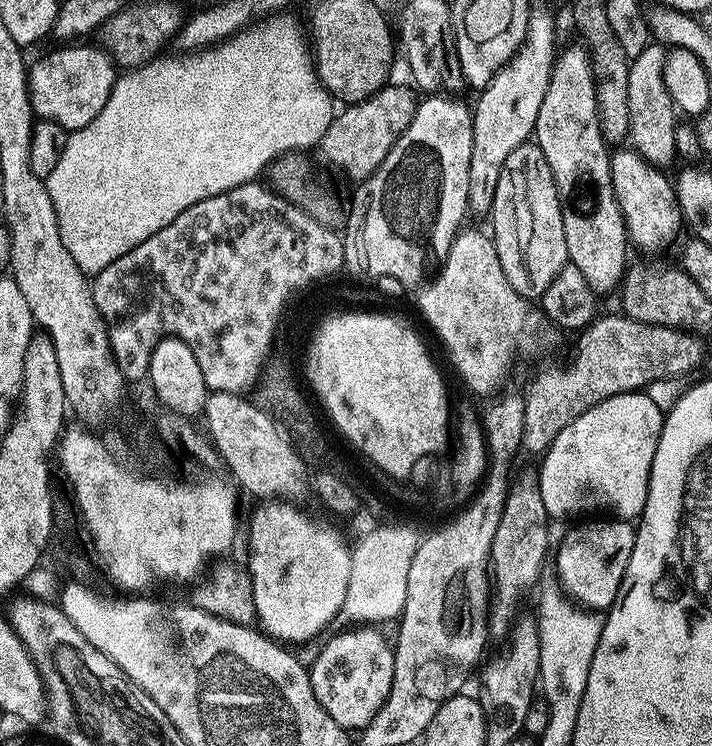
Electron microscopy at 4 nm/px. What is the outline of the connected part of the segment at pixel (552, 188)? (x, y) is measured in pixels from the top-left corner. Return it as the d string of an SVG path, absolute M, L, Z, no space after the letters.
M535 142L518 146L518 150L506 157L506 166L502 166L502 174L498 178L498 190L494 190L491 220L490 235L510 286L514 286L525 300L539 301L558 270L569 263L569 258L554 174L550 170L550 162L546 162L546 154L542 154Z

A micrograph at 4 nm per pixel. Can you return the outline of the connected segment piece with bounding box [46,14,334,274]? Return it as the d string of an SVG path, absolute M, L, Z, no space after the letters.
M268 14L263 18L257 19L255 22L248 24L239 31L233 33L232 36L225 37L219 43L210 44L199 50L189 51L187 54L176 54L180 56L161 55L159 58L150 61L149 64L143 64L140 68L133 68L125 71L123 74L117 75L116 84L110 90L110 98L106 98L106 106L102 106L102 110L98 110L98 118L94 118L94 122L86 122L86 126L77 128L67 133L67 140L64 148L60 152L57 165L51 170L50 176L46 179L48 185L48 193L50 194L50 202L54 202L54 214L58 218L58 234L62 234L62 246L66 246L66 250L70 250L70 258L74 258L74 262L78 262L78 266L85 274L95 274L106 270L106 266L110 266L110 262L118 262L118 258L122 258L122 254L130 254L130 250L134 250L134 246L142 246L142 242L146 242L146 238L150 238L150 234L158 234L158 230L162 230L162 226L170 226L170 222L174 222L174 218L178 218L178 214L182 214L182 210L190 210L190 206L194 206L198 202L202 202L206 198L214 198L223 192L234 190L243 184L253 183L257 179L259 172L267 166L268 163L277 161L281 156L293 153L294 148L313 148L319 145L320 140L326 134L326 130L332 125L334 115L334 98L324 89L324 84L320 81L320 76L316 72L316 61L314 59L313 49L310 47L310 40L307 35L300 33L300 24L292 16L278 16L282 14Z

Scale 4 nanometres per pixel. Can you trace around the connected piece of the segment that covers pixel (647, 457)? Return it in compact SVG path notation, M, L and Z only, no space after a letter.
M638 391L623 392L606 398L598 402L598 406L571 420L556 435L548 451L543 453L541 460L544 461L538 464L542 502L549 517L580 516L584 508L605 508L608 511L605 513L629 522L643 516L648 497L650 470L663 432L664 418L665 413L649 396L643 391Z

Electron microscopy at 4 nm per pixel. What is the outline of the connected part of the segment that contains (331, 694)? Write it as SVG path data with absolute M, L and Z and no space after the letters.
M356 626L353 632L342 632L325 642L316 661L310 664L310 675L322 710L345 730L363 730L378 710L382 710L390 694L394 682L393 645L389 641L387 644L375 627Z

